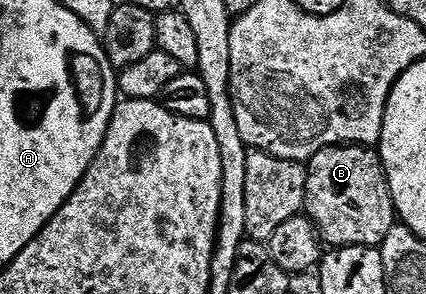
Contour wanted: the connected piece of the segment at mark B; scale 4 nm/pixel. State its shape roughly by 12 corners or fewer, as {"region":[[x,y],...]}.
{"region":[[374,149],[306,163],[306,217],[328,247],[382,247],[397,225]]}

